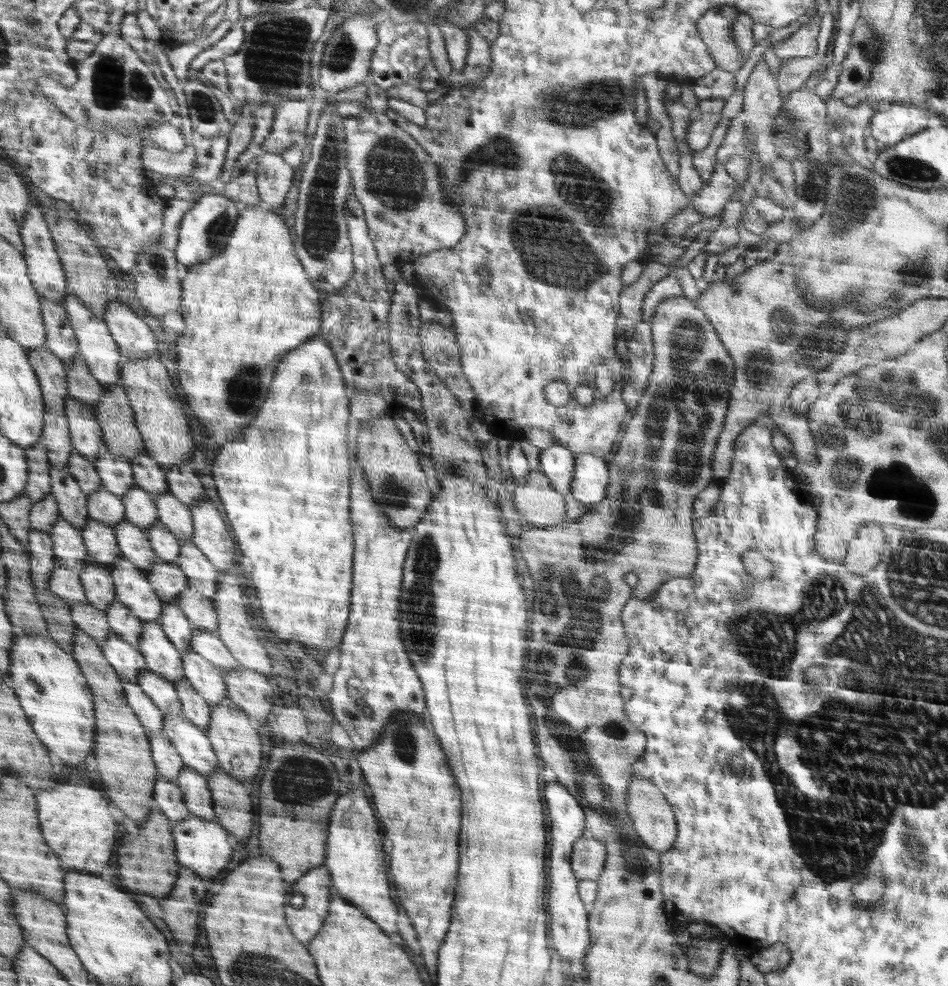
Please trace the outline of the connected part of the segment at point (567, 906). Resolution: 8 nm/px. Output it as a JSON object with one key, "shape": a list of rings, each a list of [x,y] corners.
{"shape":[[[548,782],[546,784],[546,808],[547,808],[547,816],[548,816],[548,829],[550,832],[550,853],[547,856],[548,862],[547,866],[550,867],[550,870],[547,871],[549,874],[549,887],[547,888],[547,894],[550,895],[548,898],[548,907],[550,913],[550,938],[553,938],[554,946],[556,946],[556,952],[560,954],[564,958],[564,960],[570,962],[572,958],[582,958],[584,954],[586,954],[586,948],[588,948],[588,944],[590,944],[590,932],[589,932],[589,909],[586,908],[585,904],[582,903],[580,896],[580,882],[576,875],[573,874],[573,866],[572,866],[572,854],[574,850],[574,846],[577,844],[578,839],[583,838],[583,834],[586,834],[586,813],[585,810],[582,810],[581,803],[577,801],[577,797],[575,797],[567,788],[564,788],[562,784],[558,784],[558,782]]]}

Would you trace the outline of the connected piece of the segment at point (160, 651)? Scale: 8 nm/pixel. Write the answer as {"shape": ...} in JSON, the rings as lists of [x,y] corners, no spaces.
{"shape":[[[146,621],[139,649],[144,653],[148,666],[159,675],[176,684],[188,679],[184,668],[183,652],[168,637],[158,621]]]}

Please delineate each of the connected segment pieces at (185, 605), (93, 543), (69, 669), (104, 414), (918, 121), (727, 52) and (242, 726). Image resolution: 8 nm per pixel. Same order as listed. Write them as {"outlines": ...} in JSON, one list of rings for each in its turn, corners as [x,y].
{"outlines":[[[[188,589],[179,596],[179,605],[194,626],[215,633],[219,629],[219,614],[215,601],[209,596],[197,590]]],[[[90,518],[88,526],[83,528],[83,535],[91,558],[112,572],[116,560],[124,557],[114,528]]],[[[24,633],[18,635],[18,642],[13,644],[13,665],[11,674],[5,681],[16,691],[18,690],[21,703],[26,706],[26,712],[34,722],[34,728],[38,730],[38,736],[50,746],[52,752],[56,752],[62,760],[66,760],[72,766],[82,766],[86,764],[86,758],[90,754],[94,755],[97,747],[97,703],[93,687],[90,686],[89,678],[82,670],[81,663],[77,661],[75,655],[65,651],[57,640],[51,636],[44,636],[42,633]]],[[[116,384],[112,390],[107,390],[95,411],[104,429],[108,450],[130,460],[142,453],[148,454],[145,438],[137,426],[134,407],[123,385]]],[[[893,102],[886,110],[876,111],[867,134],[880,146],[896,145],[910,135],[921,133],[926,124],[926,110],[907,102]]],[[[720,5],[710,8],[697,23],[701,39],[717,66],[732,73],[736,73],[746,60],[731,33],[738,14],[735,7]]],[[[231,696],[213,706],[212,722],[207,733],[221,759],[221,766],[244,784],[252,782],[256,778],[256,772],[259,772],[260,764],[263,764],[263,745],[260,744],[256,730],[250,726],[250,718],[246,711],[236,704]]]]}

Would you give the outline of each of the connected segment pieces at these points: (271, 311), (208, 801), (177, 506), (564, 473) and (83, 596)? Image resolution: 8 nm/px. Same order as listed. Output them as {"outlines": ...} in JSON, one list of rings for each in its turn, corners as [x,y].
{"outlines":[[[[258,205],[243,206],[228,248],[220,256],[192,266],[183,286],[182,314],[186,329],[177,346],[179,385],[191,408],[190,414],[204,426],[205,435],[215,440],[220,448],[223,444],[236,442],[246,427],[254,423],[282,358],[320,333],[320,296],[310,279],[304,276],[298,257],[294,256],[290,230],[282,218],[276,216],[274,209],[262,209]]],[[[186,766],[181,770],[177,784],[184,791],[186,804],[192,813],[205,819],[219,821],[208,778],[192,767]]],[[[173,494],[158,496],[156,500],[163,523],[169,526],[180,540],[193,541],[195,537],[193,508]]],[[[554,443],[541,451],[540,459],[540,471],[550,479],[554,489],[558,488],[568,496],[572,490],[576,454],[561,444]]],[[[58,566],[51,578],[51,591],[65,598],[72,605],[90,603],[81,574],[78,571]]]]}

